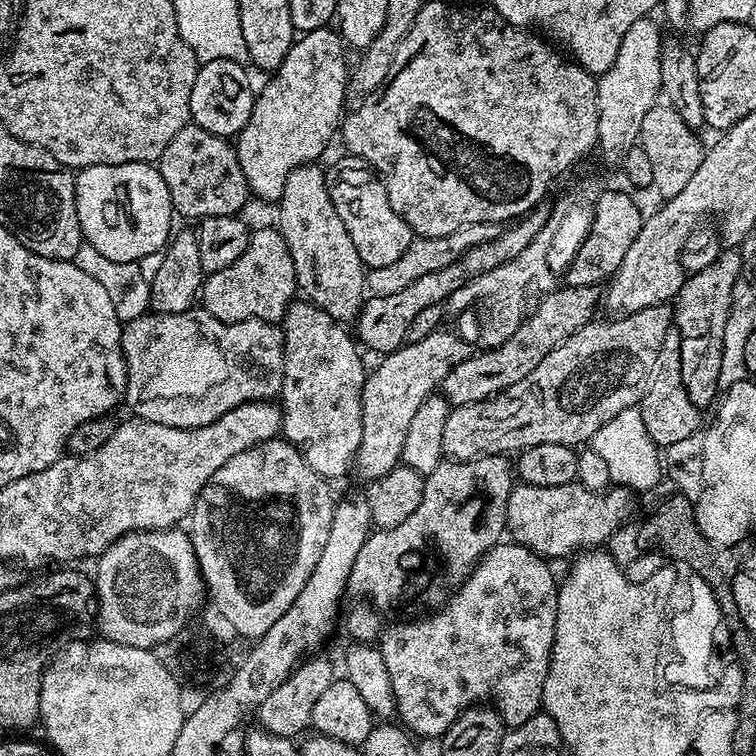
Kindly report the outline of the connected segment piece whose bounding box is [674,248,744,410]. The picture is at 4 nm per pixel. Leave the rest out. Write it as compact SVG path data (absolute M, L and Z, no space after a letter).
M739 249L723 250L706 268L685 277L679 294L674 298L674 326L683 338L680 341L683 385L690 400L701 410L707 409L706 406L717 399L720 390L726 322L742 272L742 258L744 256Z

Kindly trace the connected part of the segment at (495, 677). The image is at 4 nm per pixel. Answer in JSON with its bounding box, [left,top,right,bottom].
[378,542,558,738]

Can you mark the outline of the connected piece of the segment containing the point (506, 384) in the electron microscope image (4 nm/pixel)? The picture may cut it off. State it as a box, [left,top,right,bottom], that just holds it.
[442,286,602,408]

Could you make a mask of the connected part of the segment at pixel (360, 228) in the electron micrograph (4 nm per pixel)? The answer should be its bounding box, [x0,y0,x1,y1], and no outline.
[327,154,414,269]

